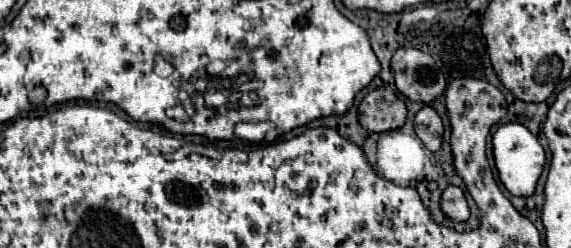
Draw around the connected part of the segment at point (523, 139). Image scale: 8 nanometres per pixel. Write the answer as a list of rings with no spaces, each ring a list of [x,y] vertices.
[[[506,123],[506,125],[500,125],[492,135],[492,147],[494,147],[494,159],[500,173],[500,181],[504,183],[504,187],[512,195],[530,197],[534,193],[536,181],[546,163],[546,155],[538,139],[520,123]]]

